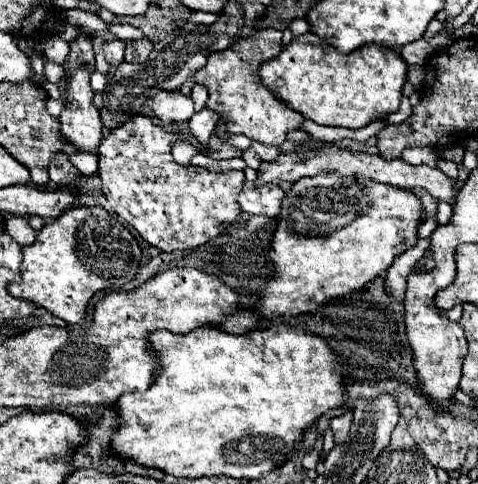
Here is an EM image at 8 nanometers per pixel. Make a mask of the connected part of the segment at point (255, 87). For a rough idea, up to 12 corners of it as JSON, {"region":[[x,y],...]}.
{"region":[[260,29],[210,53],[194,81],[208,107],[276,147],[306,121],[260,83],[282,31]]}

